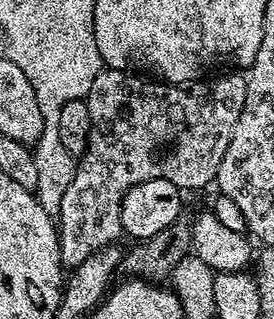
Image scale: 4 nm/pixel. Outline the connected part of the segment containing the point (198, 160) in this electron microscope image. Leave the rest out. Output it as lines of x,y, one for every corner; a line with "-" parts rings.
103,69
96,81
92,81
92,89
88,89
85,98
90,118
88,145
77,160
72,185
68,185
68,189
64,189
64,197
60,197
60,213
56,216
58,244
67,268
73,269
98,250
118,241
118,235
123,234
120,205
124,193
132,189
132,185
163,179
189,192
209,183
211,186
217,180
220,161
224,161
228,141
232,141
232,129
236,129
246,96
246,75
230,74
234,75
218,75
215,79
206,77
185,85
171,85
165,81
149,83
138,73

